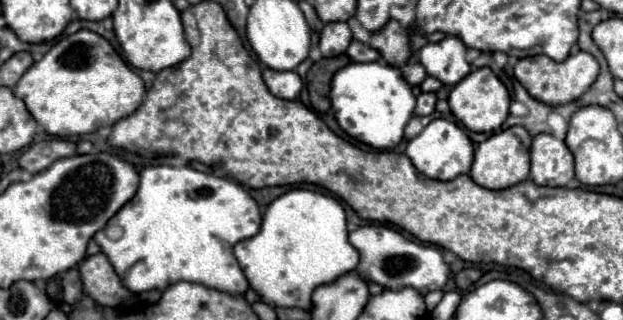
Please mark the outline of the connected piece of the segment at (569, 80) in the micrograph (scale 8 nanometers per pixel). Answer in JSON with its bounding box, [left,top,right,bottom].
[515,51,599,105]

